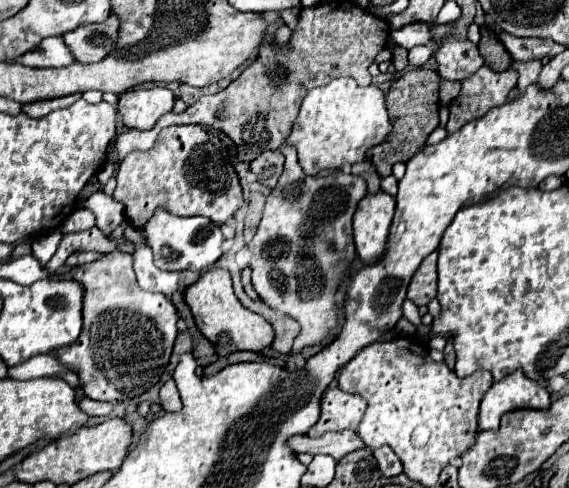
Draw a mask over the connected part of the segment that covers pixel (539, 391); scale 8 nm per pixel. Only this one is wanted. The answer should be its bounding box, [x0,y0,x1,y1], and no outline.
[480,369,550,431]

